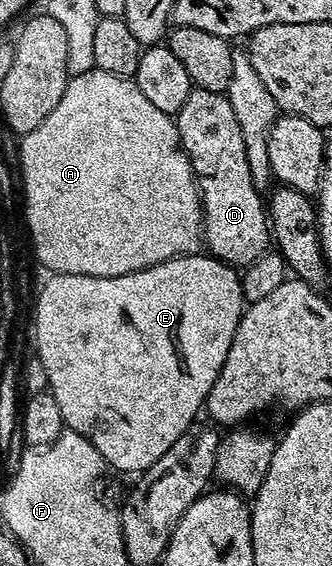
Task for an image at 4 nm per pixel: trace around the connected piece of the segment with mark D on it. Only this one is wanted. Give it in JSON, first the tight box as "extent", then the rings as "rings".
{"extent":[175,87,271,262],"rings":[[[194,87],[190,91],[187,102],[180,112],[176,113],[175,120],[181,134],[181,147],[193,166],[194,173],[199,174],[199,191],[201,207],[203,209],[203,240],[214,244],[226,261],[246,260],[252,262],[266,251],[269,240],[269,224],[271,216],[267,211],[266,201],[261,200],[257,193],[257,184],[253,181],[253,168],[249,165],[249,148],[245,145],[245,136],[241,133],[242,123],[237,119],[237,109],[234,101],[225,97],[226,93],[212,88]]]}

